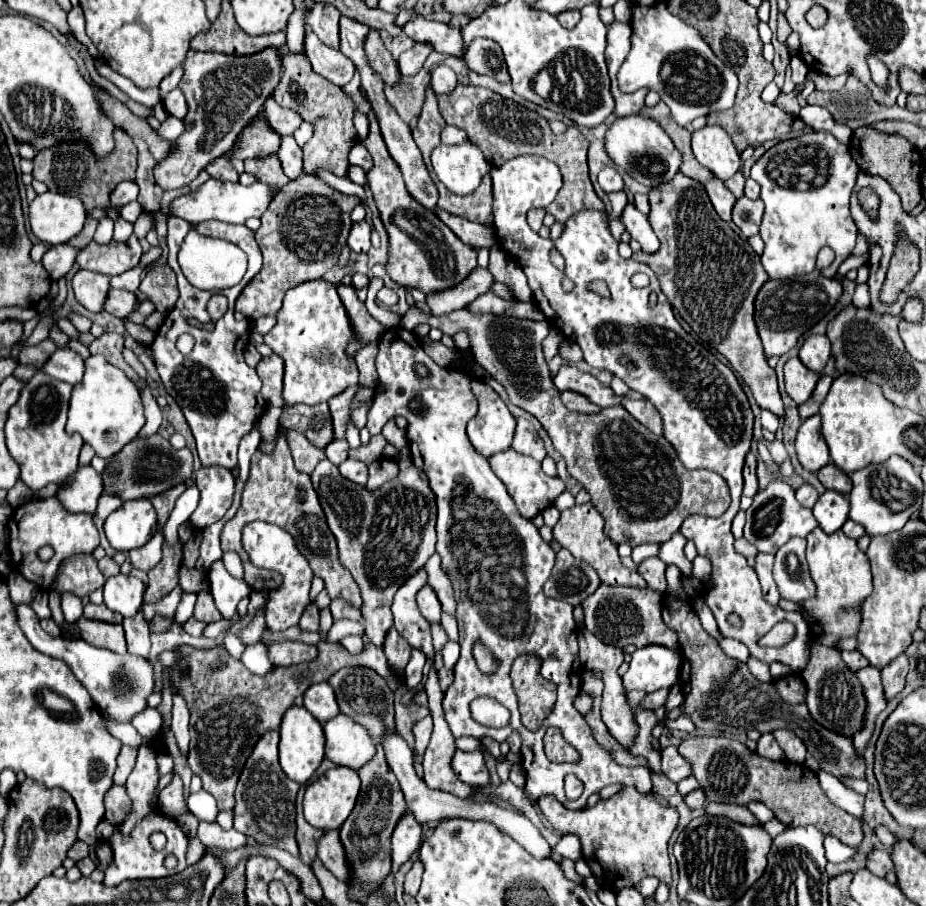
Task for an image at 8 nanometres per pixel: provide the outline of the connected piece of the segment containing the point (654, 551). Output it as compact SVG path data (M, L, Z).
M641 544L641 546L635 546L631 558L633 558L635 564L639 564L641 560L645 560L649 556L657 556L659 548L661 548L661 544Z

